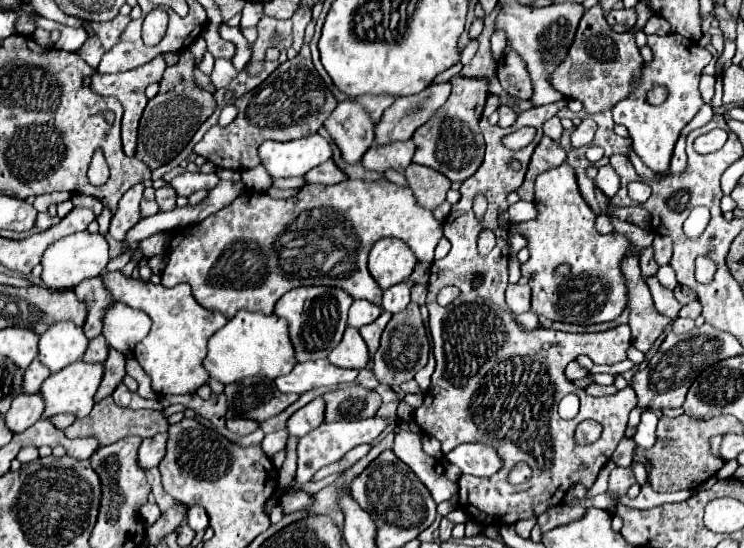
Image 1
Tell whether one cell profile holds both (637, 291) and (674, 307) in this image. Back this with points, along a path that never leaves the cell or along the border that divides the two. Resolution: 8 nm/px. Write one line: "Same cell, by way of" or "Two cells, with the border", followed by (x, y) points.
Two cells, with the border (645, 280), (658, 313), (666, 315), (672, 321)

